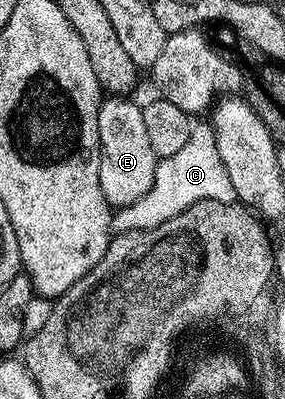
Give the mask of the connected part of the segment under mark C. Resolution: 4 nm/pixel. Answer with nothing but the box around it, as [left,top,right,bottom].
[111,122,236,233]

